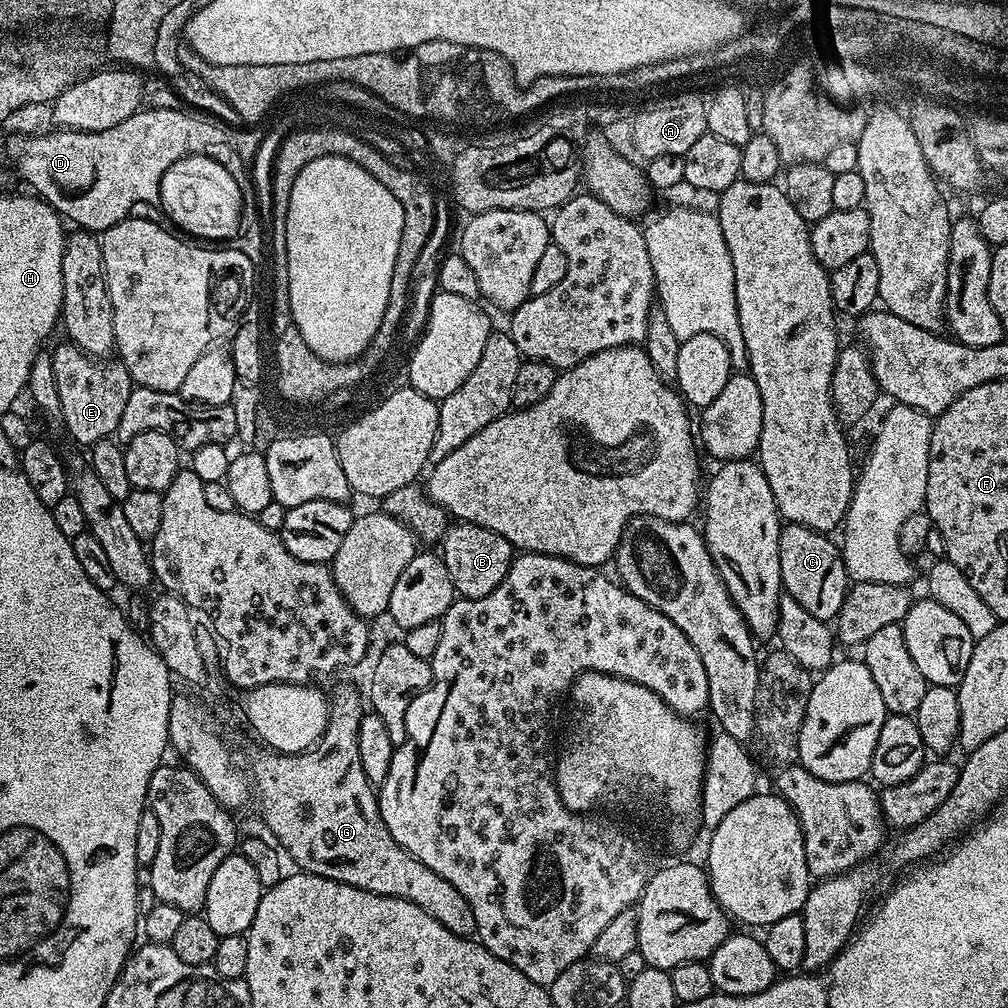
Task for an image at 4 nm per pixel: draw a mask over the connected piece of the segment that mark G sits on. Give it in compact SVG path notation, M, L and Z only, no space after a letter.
M344 688L330 700L328 725L322 738L307 752L299 752L296 756L283 754L267 754L260 756L252 764L250 784L254 796L260 799L260 816L269 828L271 839L296 863L297 869L312 872L316 876L325 876L350 886L358 886L362 890L370 890L379 896L393 896L414 902L414 906L422 906L426 914L438 918L450 934L476 936L474 910L470 910L470 902L446 882L446 878L438 878L434 870L430 870L418 858L414 858L386 830L386 822L382 822L380 802L374 785L366 778L366 770L362 770L362 758L358 758L358 726L366 714L362 696L352 688Z

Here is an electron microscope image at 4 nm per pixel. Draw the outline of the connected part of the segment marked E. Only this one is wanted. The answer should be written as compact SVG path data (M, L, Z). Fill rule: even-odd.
M63 342L51 349L54 382L58 382L58 398L62 401L64 428L78 443L90 446L99 440L109 439L115 433L126 398L130 398L133 382L124 365L113 362L103 368L103 363L80 351L75 344Z

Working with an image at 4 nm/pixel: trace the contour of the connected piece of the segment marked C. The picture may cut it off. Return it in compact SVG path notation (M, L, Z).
M785 523L780 529L780 583L783 591L803 606L814 618L835 621L840 615L850 587L841 549L823 532L801 524Z

